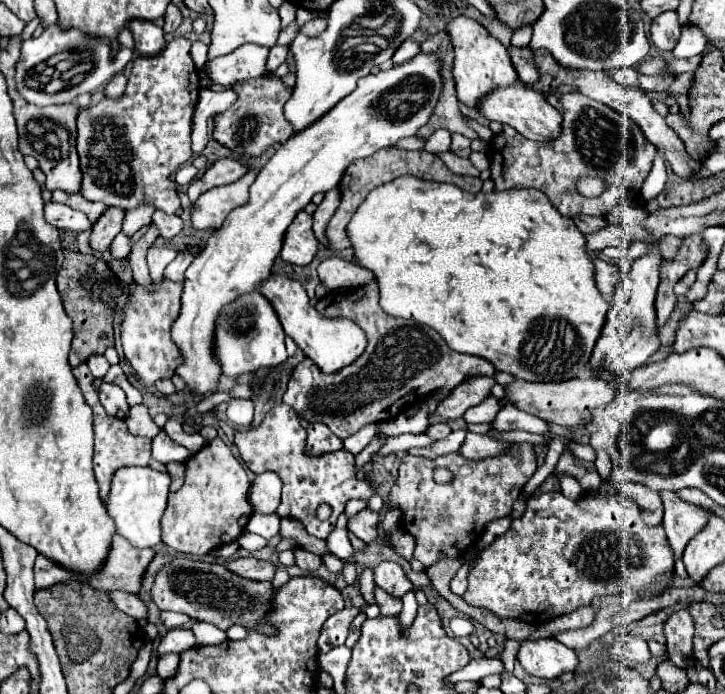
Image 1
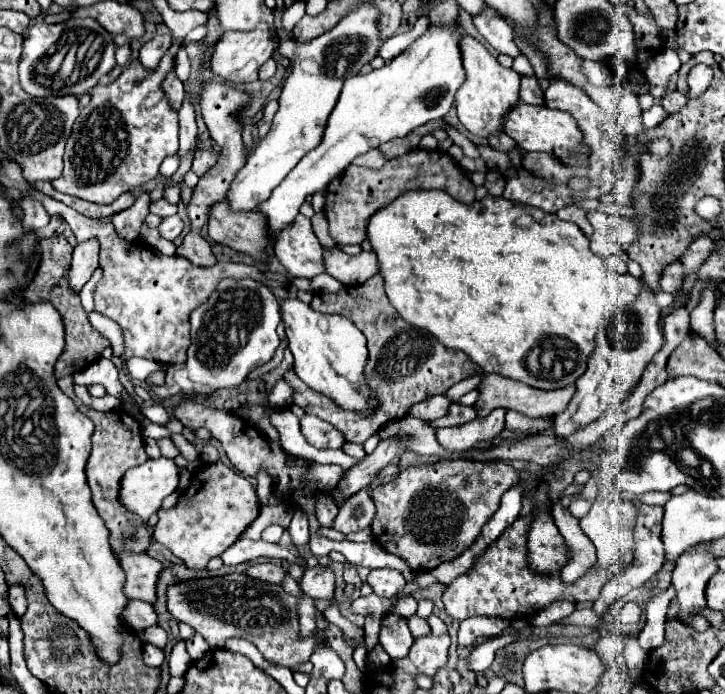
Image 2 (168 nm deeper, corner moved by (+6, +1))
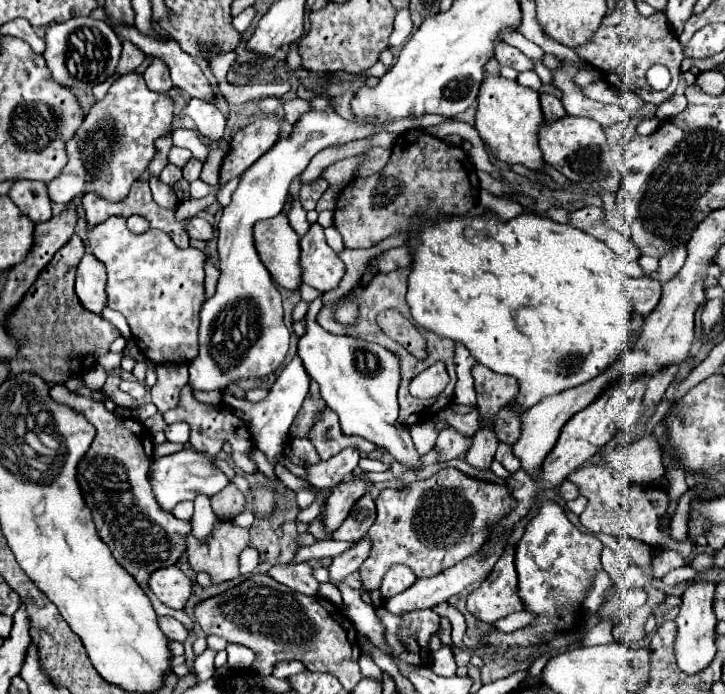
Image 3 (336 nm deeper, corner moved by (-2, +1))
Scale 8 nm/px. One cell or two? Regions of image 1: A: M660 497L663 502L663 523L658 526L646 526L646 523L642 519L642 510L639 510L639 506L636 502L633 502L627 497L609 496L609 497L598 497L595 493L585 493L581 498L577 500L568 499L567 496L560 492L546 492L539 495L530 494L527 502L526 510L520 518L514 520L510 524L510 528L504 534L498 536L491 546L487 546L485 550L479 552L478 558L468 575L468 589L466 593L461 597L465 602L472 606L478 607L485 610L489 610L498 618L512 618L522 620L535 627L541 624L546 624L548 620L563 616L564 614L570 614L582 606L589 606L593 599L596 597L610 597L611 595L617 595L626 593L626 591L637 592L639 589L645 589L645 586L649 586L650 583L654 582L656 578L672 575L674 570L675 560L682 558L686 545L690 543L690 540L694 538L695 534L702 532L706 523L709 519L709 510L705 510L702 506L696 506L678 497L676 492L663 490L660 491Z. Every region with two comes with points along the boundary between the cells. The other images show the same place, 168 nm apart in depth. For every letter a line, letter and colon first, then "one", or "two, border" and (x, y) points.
A: two, border (662, 524), (665, 538), (675, 559)

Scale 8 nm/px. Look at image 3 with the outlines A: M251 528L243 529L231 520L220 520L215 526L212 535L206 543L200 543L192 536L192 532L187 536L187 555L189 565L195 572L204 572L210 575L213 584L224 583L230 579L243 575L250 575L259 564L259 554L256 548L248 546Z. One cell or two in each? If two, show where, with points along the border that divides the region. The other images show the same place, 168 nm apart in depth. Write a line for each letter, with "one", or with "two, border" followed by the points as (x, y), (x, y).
A: two, border (247, 545), (238, 557), (238, 569), (241, 573)

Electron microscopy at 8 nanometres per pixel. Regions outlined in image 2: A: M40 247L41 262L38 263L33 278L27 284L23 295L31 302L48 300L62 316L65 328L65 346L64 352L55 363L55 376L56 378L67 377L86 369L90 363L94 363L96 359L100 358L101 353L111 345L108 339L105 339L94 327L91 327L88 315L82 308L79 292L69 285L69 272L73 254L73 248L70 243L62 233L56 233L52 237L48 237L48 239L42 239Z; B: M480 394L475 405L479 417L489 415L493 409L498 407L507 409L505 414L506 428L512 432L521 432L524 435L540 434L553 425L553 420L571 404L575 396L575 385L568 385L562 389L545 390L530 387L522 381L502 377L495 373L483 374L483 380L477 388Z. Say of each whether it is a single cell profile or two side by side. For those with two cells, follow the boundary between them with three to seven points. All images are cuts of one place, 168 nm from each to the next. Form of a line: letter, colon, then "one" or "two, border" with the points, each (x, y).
A: one
B: two, border (507, 410), (516, 410), (533, 419), (552, 420)

